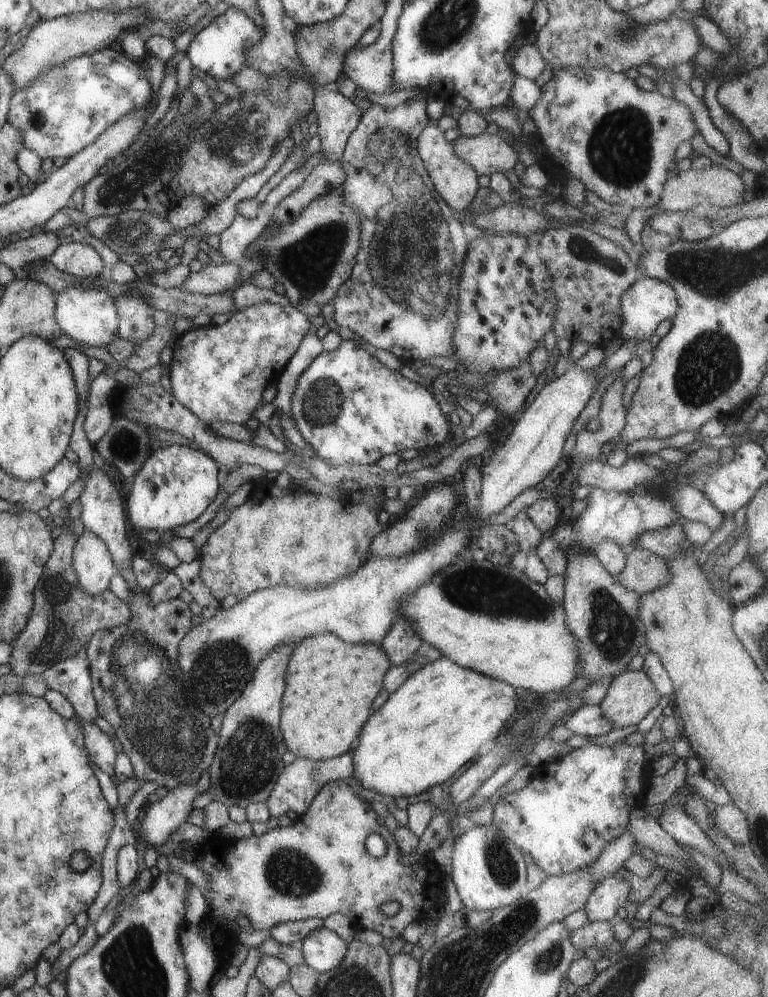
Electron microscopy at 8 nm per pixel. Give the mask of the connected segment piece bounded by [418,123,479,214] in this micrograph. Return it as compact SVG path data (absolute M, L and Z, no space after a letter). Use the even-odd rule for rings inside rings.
M432 123L420 134L418 138L419 154L430 179L437 187L438 193L456 214L464 211L473 201L478 192L478 177L474 168L455 152L452 143L445 138L445 133Z

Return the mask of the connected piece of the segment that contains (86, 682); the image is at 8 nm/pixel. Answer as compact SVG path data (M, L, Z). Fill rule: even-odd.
M86 646L77 654L54 664L40 676L48 689L60 692L72 704L80 720L95 723L99 715Z

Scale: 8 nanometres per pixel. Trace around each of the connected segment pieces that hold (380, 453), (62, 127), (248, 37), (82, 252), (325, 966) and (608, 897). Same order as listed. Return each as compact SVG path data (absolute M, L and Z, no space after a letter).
M342 340L333 352L323 351L300 376L292 396L292 414L296 428L316 455L328 465L374 465L377 460L407 449L420 452L438 448L452 437L453 427L442 414L434 394L426 387L404 378L368 354L361 342Z
M109 46L49 69L28 89L15 92L7 123L24 134L25 149L36 152L43 160L70 159L124 116L145 108L154 98L156 93L141 62L131 60L118 46Z
M229 7L223 14L216 16L210 25L199 31L188 48L187 56L193 68L198 68L216 80L231 81L232 76L244 68L245 53L266 36L254 21L241 10Z
M76 238L66 245L60 244L48 262L60 272L80 278L98 277L106 269L98 252Z
M321 927L310 932L299 947L305 964L322 974L342 963L349 944L348 940L342 940L336 932Z
M620 874L606 877L587 899L586 905L590 921L616 921L616 914L625 907L632 888L626 877Z

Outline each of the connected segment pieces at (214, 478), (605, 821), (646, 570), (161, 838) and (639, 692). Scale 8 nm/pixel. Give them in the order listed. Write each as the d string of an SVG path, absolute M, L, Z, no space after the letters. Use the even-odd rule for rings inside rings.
M155 445L149 458L144 462L142 469L135 475L136 480L132 484L130 496L126 499L127 518L133 525L144 533L148 530L164 532L174 531L180 526L195 521L202 515L219 496L221 492L220 476L221 467L203 451L190 448L190 446L166 446L164 448Z
M617 743L609 747L599 747L594 744L586 744L582 748L576 748L572 750L564 758L560 758L555 762L543 763L538 766L530 775L530 784L526 786L523 790L518 790L517 792L512 792L512 794L505 794L497 800L494 810L493 824L504 832L507 839L512 840L518 849L522 852L527 851L531 854L534 862L537 862L540 868L543 869L544 873L548 875L560 875L563 873L568 873L583 867L587 867L592 861L598 857L602 850L609 844L610 841L619 837L627 828L629 824L629 819L631 818L631 813L633 809L640 806L643 802L645 790L647 789L648 782L643 778L642 772L644 766L649 764L651 760L646 760L645 748L642 745L630 746L626 743Z
M647 549L627 550L627 562L615 580L639 596L653 592L670 581L664 558Z
M182 784L170 791L165 798L158 798L158 802L147 808L142 825L137 824L139 838L149 847L166 843L187 820L197 796L196 785Z
M624 671L616 675L599 708L614 729L638 725L659 702L651 679L640 671Z

